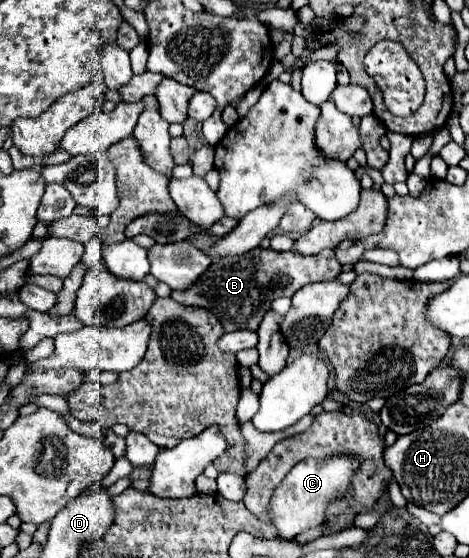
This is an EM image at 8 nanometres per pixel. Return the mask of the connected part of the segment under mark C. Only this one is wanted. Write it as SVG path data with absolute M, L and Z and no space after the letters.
M329 456L325 460L307 458L293 466L293 470L283 478L281 486L275 490L269 506L271 524L277 526L281 538L293 538L303 530L321 526L325 520L327 506L351 486L351 474L359 468L357 460L351 456Z

